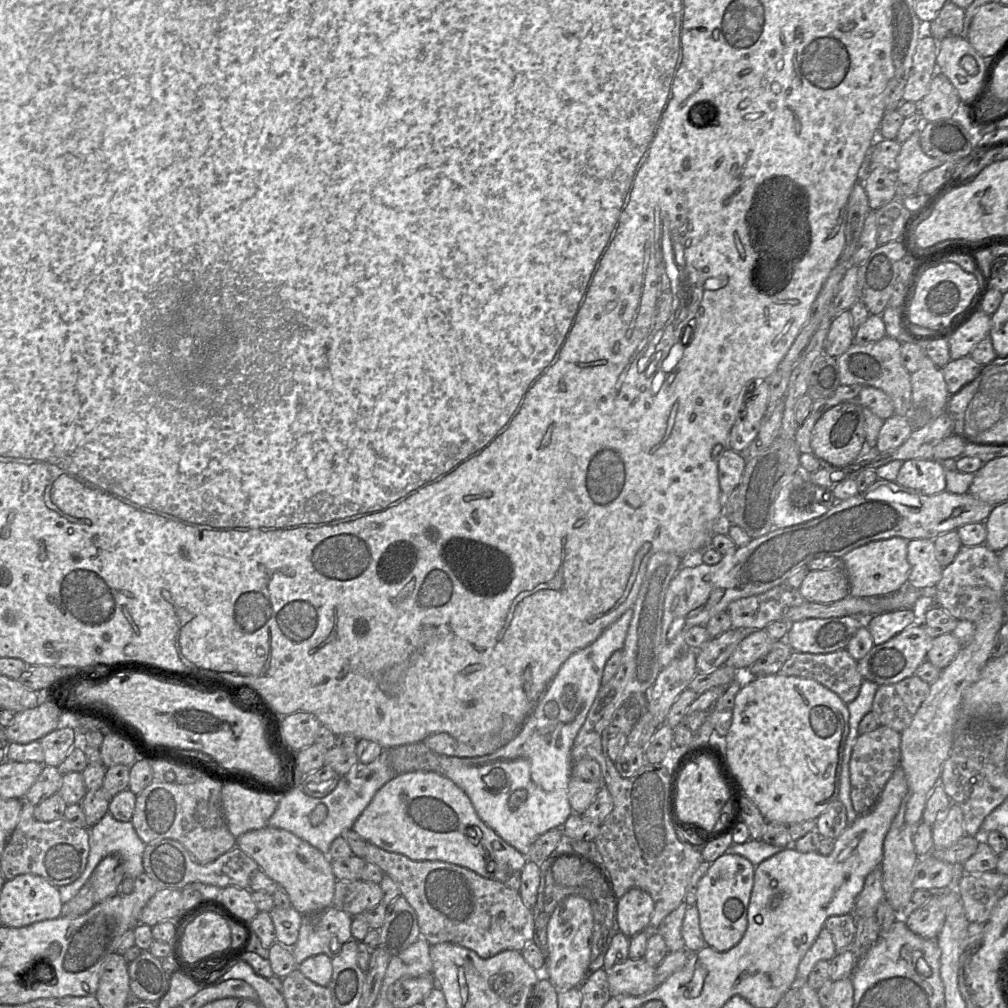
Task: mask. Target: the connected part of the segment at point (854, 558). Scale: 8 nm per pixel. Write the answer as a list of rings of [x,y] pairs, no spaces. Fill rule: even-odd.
[[[893,537],[869,542],[845,554],[841,558],[841,564],[849,580],[850,595],[861,598],[885,596],[908,587],[908,542],[902,537]]]

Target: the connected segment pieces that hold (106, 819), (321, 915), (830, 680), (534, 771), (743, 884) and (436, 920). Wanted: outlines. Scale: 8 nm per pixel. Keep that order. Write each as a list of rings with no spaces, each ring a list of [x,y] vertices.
[[[108,811],[97,824],[89,828],[89,846],[90,851],[87,865],[81,876],[73,883],[59,887],[60,898],[63,904],[70,901],[78,893],[78,891],[90,879],[100,861],[106,856],[120,856],[123,862],[125,877],[136,878],[144,873],[142,857],[146,844],[136,833],[131,821],[118,821]]]
[[[335,906],[303,915],[296,944],[291,948],[295,962],[300,965],[307,958],[325,954],[333,959],[342,945],[352,939],[353,917]]]
[[[845,649],[825,654],[792,652],[779,673],[784,676],[813,679],[837,694],[846,704],[856,699],[864,681],[858,670],[857,661]]]
[[[632,609],[627,610],[605,628],[595,641],[572,653],[566,659],[527,717],[519,733],[508,744],[491,754],[480,757],[460,758],[439,755],[438,773],[446,776],[461,788],[470,799],[479,818],[525,857],[533,842],[541,834],[554,828],[562,829],[564,822],[573,813],[568,800],[571,748],[602,686],[601,678],[606,662],[615,651],[623,649],[632,615]]]
[[[726,852],[711,863],[698,883],[695,905],[699,912],[700,929],[706,945],[718,952],[726,952],[736,946],[747,929],[755,868],[747,858]]]
[[[369,842],[364,859],[377,865],[398,884],[401,895],[416,912],[421,938],[430,945],[452,943],[468,948],[481,958],[487,959],[505,950],[521,952],[533,941],[534,923],[531,909],[524,905],[519,891],[509,889],[500,881],[484,878],[467,868],[444,861],[411,860],[405,855],[383,850]]]

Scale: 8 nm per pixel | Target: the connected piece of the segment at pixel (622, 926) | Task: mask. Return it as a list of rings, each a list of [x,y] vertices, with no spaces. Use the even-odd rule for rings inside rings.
[[[640,888],[629,889],[616,903],[617,931],[631,938],[643,932],[654,912],[652,897]]]

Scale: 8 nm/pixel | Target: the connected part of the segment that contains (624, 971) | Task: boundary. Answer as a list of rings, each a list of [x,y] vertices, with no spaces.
[[[629,958],[610,969],[608,974],[609,992],[612,996],[642,996],[657,987],[655,981],[656,967],[650,966],[644,958]]]

